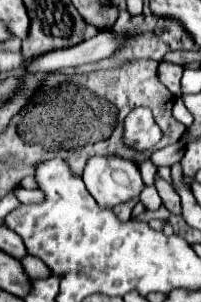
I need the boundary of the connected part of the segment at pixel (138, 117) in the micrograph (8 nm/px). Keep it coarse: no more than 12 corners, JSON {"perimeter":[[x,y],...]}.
{"perimeter":[[138,107],[124,120],[123,141],[137,151],[162,135],[150,109]]}

